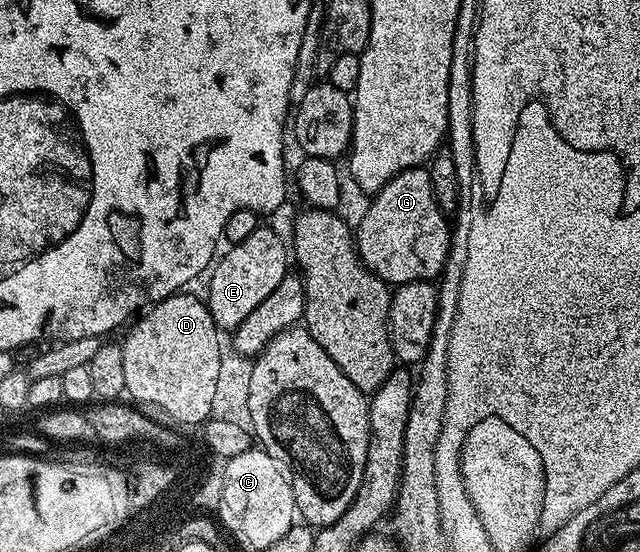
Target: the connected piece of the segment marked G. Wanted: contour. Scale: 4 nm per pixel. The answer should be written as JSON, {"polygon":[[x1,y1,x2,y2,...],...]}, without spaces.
{"polygon":[[427,166,411,167,402,173,398,173,390,181,386,181,386,185,382,185,382,189,371,196,368,208,364,211,364,216,360,219,360,224,355,224,354,234,356,236,356,252,360,254,360,259,369,271,375,273,376,276,389,285,399,285,401,283,419,283,421,281,436,281,444,273,444,267,448,263,448,250,452,248,452,228,450,226,449,216,438,205,438,201,434,197,434,189,430,185,430,173]]}

